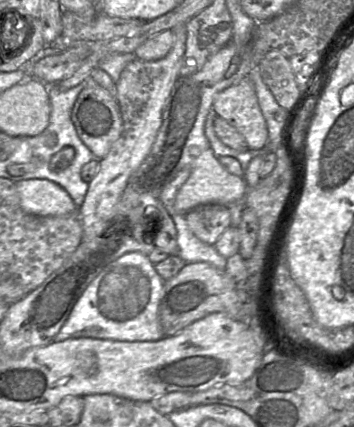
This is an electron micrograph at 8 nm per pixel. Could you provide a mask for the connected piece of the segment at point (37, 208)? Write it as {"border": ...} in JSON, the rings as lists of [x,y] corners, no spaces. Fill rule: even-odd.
{"border":[[[45,179],[16,183],[22,209],[42,217],[63,216],[77,211],[71,196],[60,185]]]}

